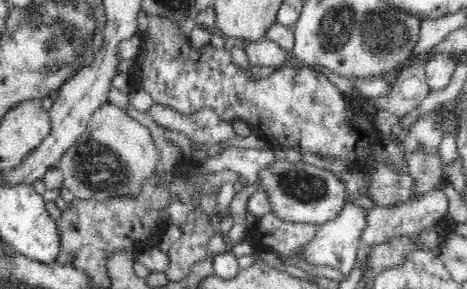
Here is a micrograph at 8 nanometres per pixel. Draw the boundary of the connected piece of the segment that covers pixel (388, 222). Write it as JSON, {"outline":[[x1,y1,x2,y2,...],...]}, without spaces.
{"outline":[[443,187,426,191,418,198,406,204,399,204,393,208,374,205,366,211,366,224,361,234,361,241,369,246,373,246,376,244,384,244,395,237,414,237,415,234,419,235,423,229,439,223,447,213,447,209,447,196,443,192]]}

